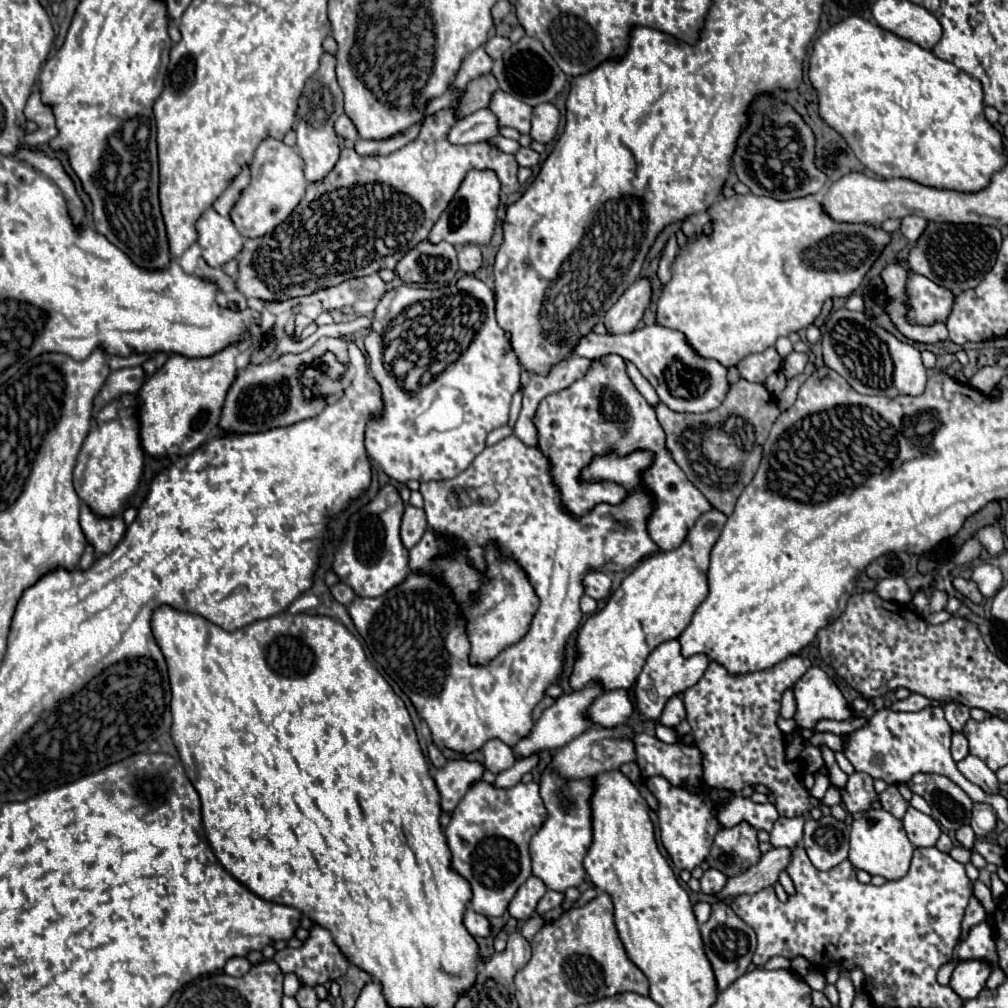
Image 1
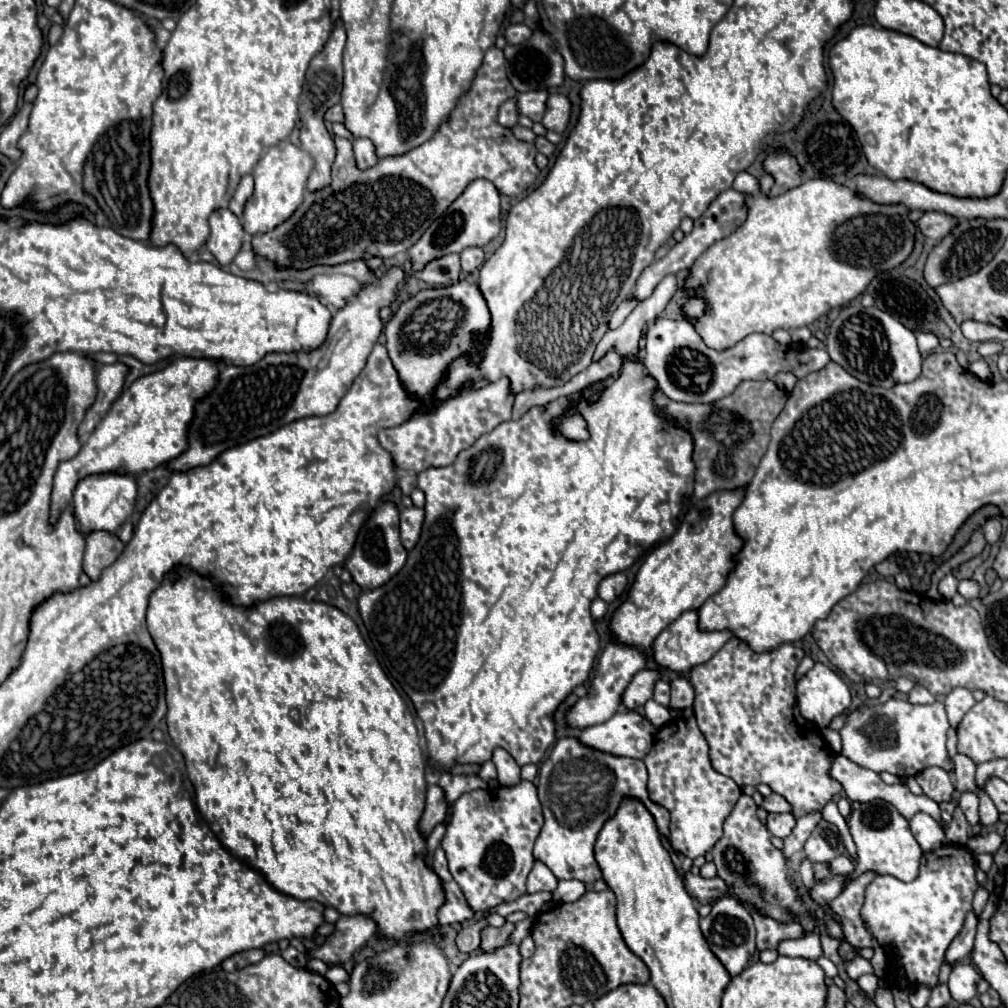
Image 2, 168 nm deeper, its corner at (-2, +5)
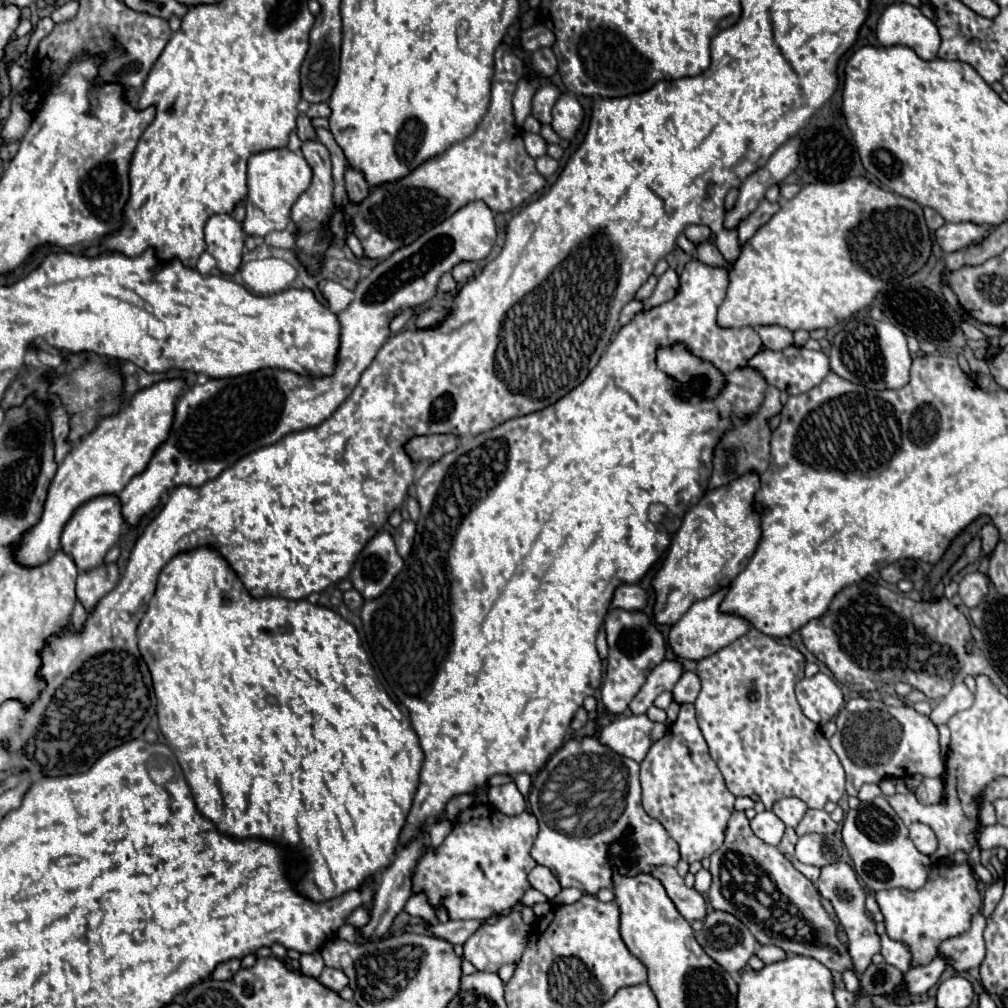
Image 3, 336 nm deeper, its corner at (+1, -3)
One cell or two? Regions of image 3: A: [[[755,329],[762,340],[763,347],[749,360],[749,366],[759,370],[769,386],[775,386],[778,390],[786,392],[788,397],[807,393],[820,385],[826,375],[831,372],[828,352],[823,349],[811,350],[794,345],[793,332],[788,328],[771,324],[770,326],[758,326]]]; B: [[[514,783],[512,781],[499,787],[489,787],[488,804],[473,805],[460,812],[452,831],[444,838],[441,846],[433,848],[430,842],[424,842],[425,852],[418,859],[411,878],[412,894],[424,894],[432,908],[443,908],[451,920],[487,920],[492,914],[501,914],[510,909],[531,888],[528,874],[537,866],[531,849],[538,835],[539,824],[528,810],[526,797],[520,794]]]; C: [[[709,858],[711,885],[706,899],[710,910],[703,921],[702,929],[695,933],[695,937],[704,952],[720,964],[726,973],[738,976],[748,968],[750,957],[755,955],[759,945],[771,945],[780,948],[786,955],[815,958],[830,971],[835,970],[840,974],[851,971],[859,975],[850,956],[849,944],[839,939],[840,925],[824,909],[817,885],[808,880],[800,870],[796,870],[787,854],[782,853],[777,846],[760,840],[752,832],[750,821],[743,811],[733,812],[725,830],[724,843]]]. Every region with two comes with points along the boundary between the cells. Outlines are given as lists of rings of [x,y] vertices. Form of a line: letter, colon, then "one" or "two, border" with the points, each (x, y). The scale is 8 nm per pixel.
A: two, border (793, 345), (779, 350), (763, 347)
B: two, border (487, 804), (511, 816), (527, 810)
C: two, border (710, 910), (718, 909), (731, 913), (750, 932), (758, 945)

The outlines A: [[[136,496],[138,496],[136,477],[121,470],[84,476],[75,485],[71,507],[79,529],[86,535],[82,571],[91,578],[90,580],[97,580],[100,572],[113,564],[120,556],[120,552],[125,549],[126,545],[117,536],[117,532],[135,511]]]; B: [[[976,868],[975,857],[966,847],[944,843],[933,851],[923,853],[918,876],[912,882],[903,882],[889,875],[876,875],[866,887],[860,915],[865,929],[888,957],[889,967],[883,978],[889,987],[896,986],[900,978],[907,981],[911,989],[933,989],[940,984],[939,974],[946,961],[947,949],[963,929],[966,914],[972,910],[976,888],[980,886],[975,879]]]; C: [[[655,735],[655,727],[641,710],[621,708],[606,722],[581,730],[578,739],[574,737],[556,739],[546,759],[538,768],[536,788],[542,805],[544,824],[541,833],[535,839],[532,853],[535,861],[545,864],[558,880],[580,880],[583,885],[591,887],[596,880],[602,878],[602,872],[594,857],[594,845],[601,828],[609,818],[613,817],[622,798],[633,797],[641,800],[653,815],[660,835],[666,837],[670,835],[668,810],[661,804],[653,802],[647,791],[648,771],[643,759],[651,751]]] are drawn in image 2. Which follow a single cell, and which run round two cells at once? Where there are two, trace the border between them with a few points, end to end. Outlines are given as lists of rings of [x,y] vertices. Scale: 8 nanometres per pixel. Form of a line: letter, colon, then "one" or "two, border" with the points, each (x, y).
A: two, border (116, 533), (103, 529), (91, 529), (86, 535)
B: one
C: two, border (578, 739), (583, 745), (592, 749), (605, 751), (612, 755), (642, 759)

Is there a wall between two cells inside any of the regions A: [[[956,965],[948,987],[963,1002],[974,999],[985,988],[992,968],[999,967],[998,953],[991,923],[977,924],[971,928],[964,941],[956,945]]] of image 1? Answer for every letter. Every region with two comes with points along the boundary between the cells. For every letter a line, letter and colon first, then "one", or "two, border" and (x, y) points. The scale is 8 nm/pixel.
A: two, border (958, 962), (970, 959), (985, 960), (992, 967)

